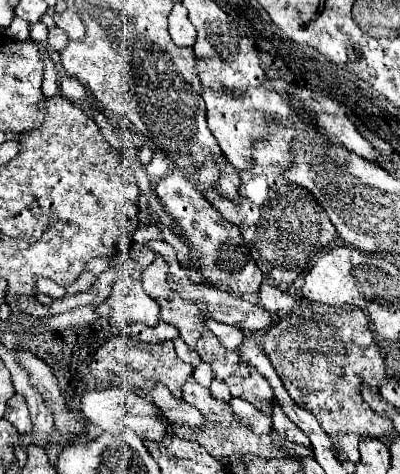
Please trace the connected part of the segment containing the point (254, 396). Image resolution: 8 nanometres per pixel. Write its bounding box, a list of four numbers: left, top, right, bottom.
[225,367,274,415]

